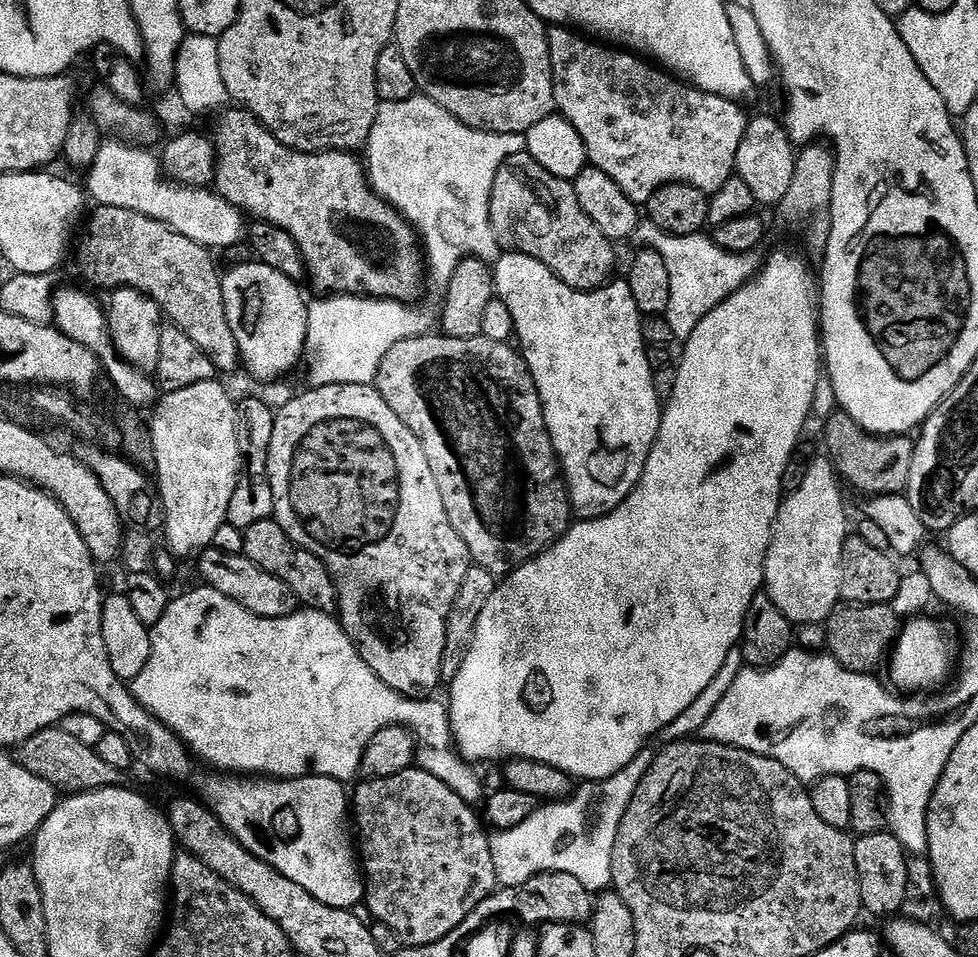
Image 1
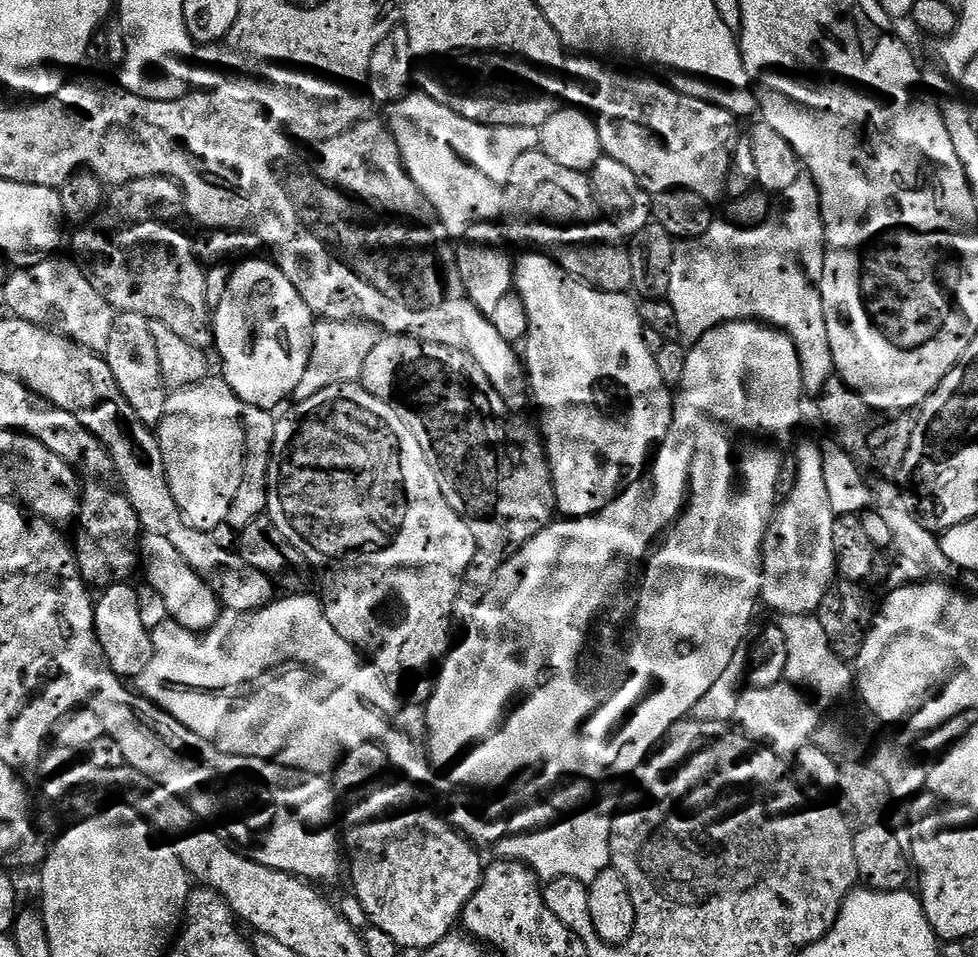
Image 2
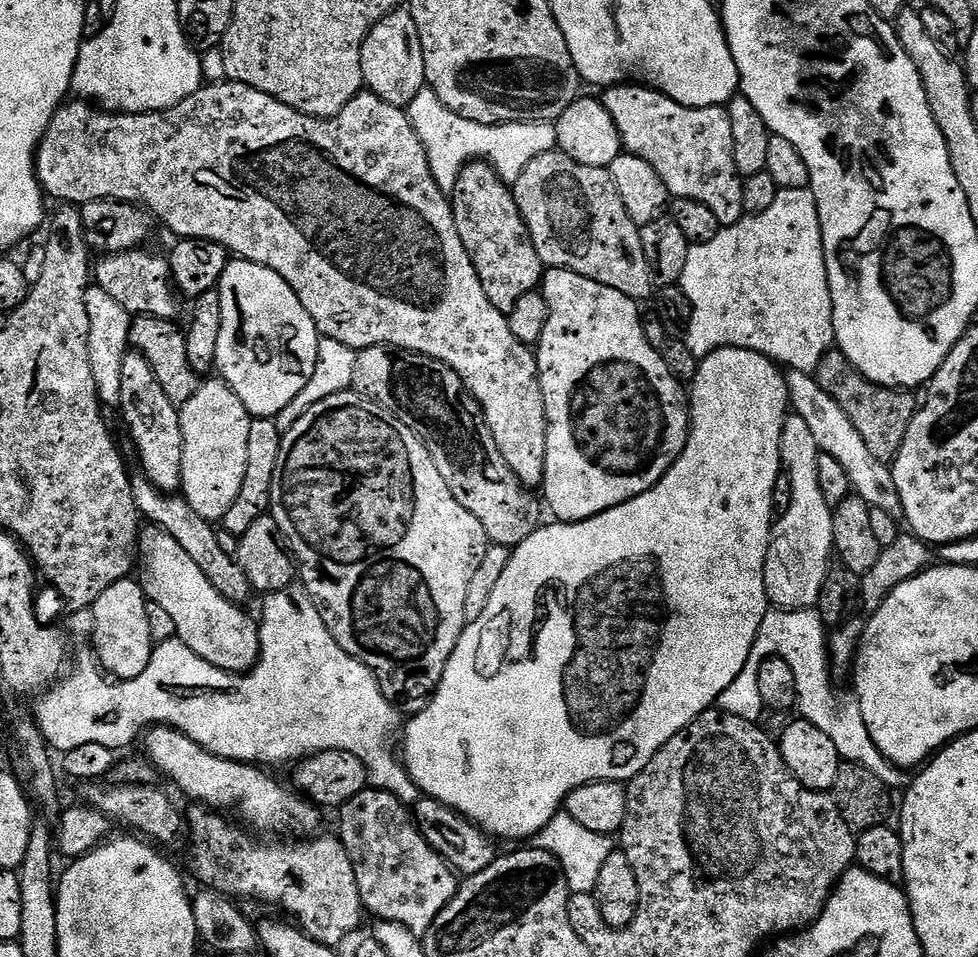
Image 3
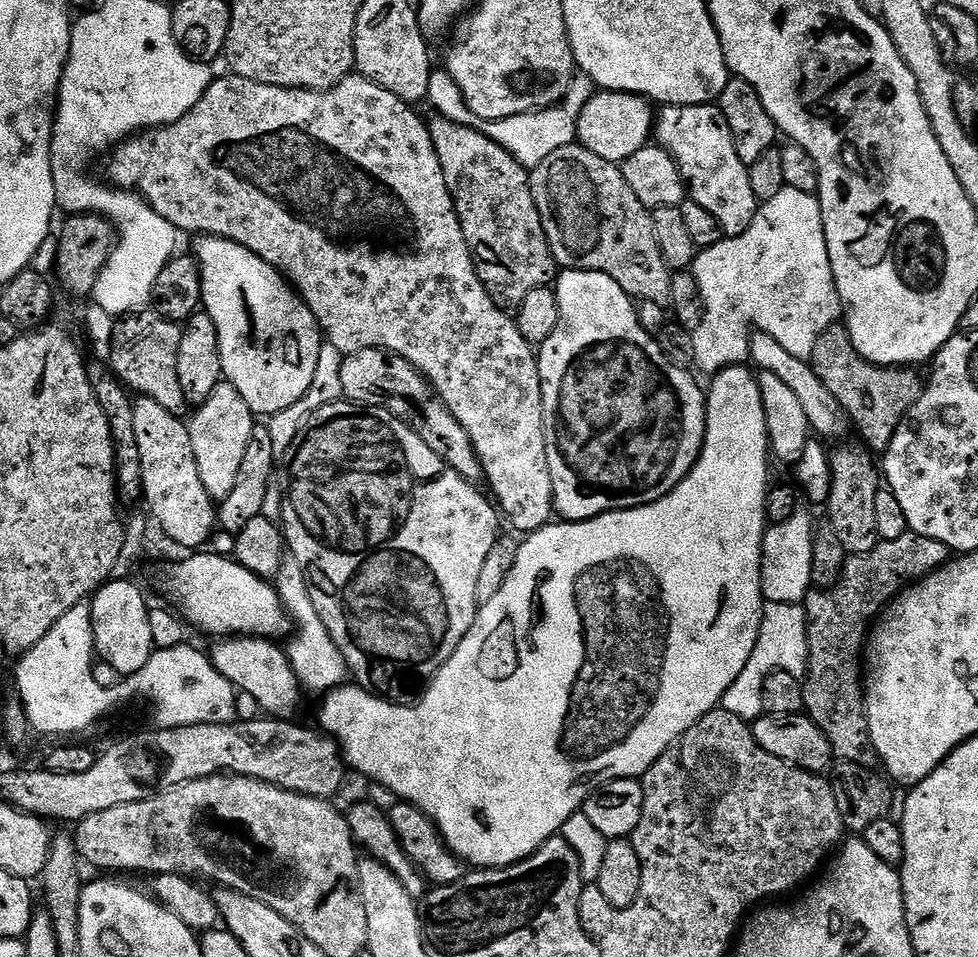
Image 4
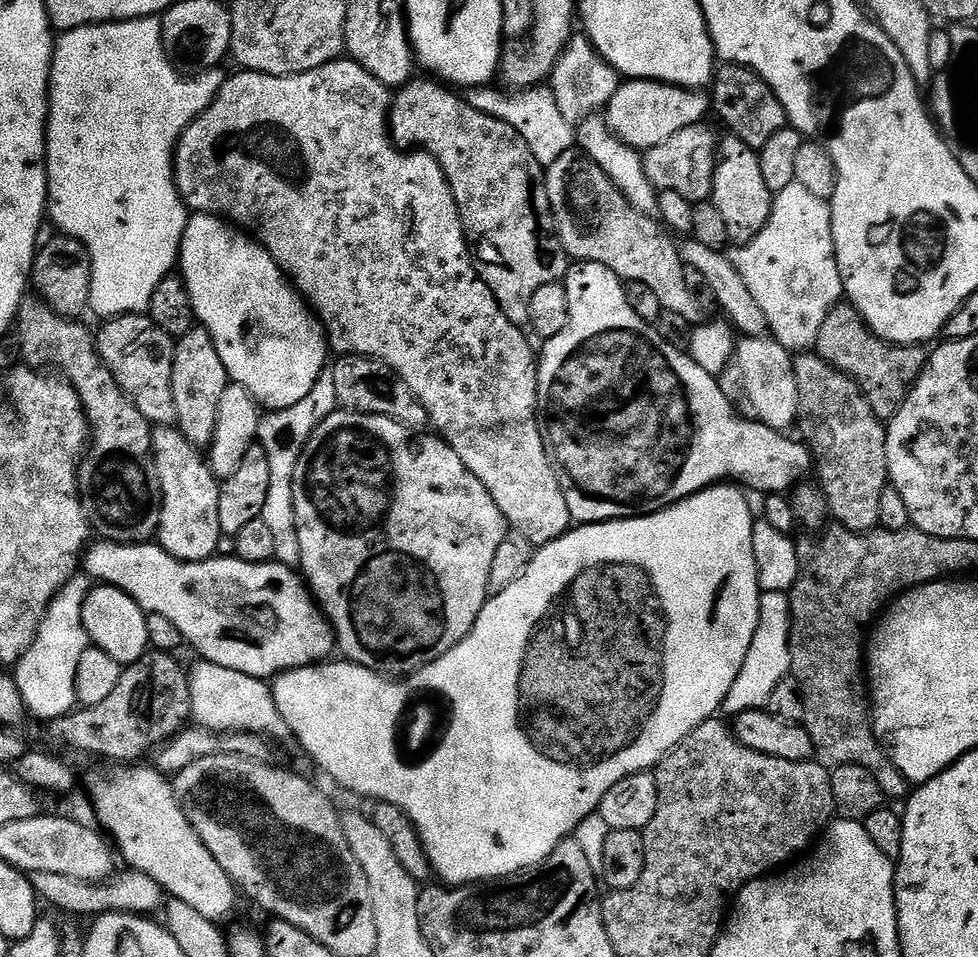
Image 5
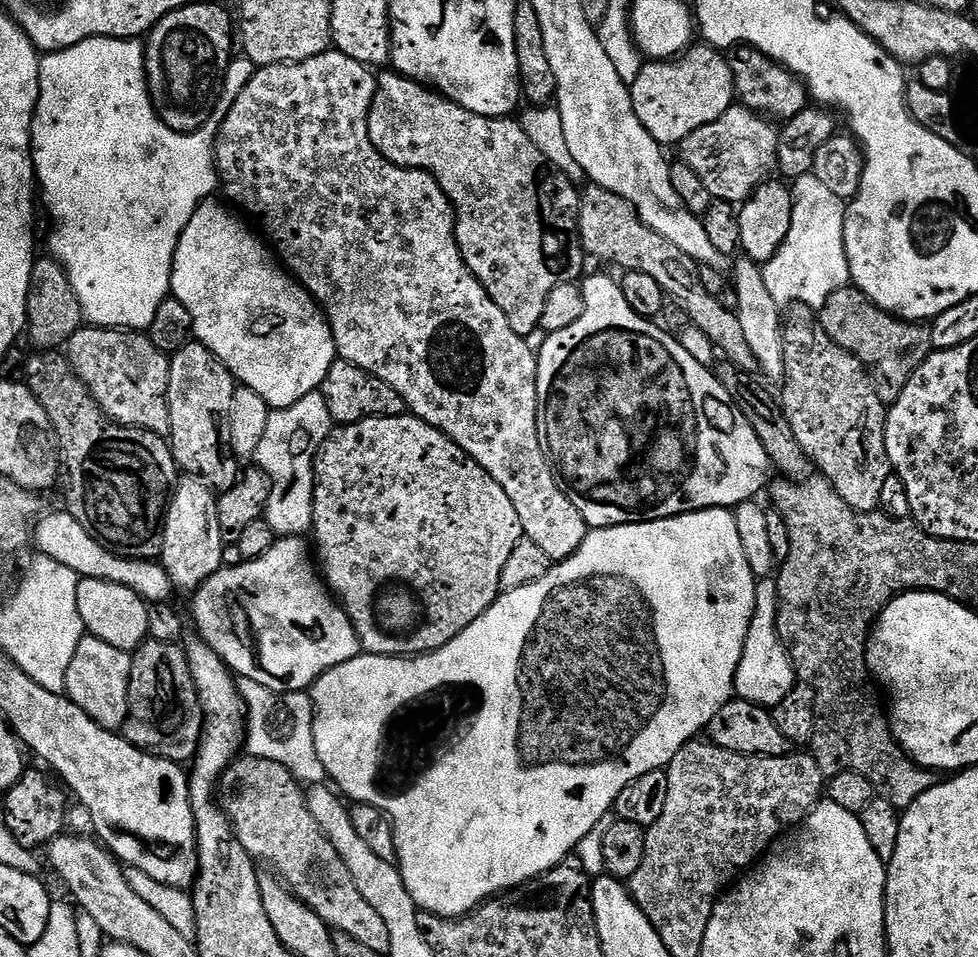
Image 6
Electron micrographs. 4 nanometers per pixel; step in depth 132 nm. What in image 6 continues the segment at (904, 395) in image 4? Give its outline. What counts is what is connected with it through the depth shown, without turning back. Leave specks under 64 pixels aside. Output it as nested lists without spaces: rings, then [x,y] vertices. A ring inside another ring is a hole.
[[[855,286],[839,288],[826,298],[826,302],[818,309],[820,325],[842,350],[854,354],[858,362],[864,364],[868,375],[872,377],[872,385],[882,398],[885,406],[891,406],[906,390],[906,382],[922,366],[922,362],[934,351],[931,331],[923,323],[915,320],[901,320],[891,312],[883,312],[872,299]]]

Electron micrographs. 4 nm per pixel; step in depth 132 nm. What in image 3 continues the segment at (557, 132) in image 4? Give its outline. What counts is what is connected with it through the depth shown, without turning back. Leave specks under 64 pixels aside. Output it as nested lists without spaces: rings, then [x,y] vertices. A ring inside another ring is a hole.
[[[424,87],[410,102],[406,109],[410,122],[426,150],[426,158],[430,162],[430,170],[445,194],[451,193],[458,174],[467,164],[477,158],[483,158],[495,168],[496,173],[511,186],[517,178],[538,158],[538,154],[546,154],[557,147],[555,123],[547,120],[531,120],[516,124],[479,124],[470,122],[454,110],[450,110],[434,94],[434,90]]]

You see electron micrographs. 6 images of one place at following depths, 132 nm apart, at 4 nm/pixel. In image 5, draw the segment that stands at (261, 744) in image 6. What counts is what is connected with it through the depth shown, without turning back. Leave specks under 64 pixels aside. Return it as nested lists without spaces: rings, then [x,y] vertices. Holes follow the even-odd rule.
[[[197,659],[188,672],[191,719],[199,727],[212,732],[249,732],[263,736],[269,742],[289,739],[290,733],[282,710],[274,702],[271,687],[265,681],[226,666],[218,666],[209,660]]]

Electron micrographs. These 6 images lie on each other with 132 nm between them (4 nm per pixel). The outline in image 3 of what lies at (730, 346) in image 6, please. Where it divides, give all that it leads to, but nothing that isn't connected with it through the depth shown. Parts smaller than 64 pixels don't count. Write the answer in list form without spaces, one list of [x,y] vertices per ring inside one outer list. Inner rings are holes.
[[[553,150],[538,154],[538,158],[534,158],[534,162],[522,170],[511,189],[534,242],[534,250],[538,250],[538,258],[542,258],[545,269],[561,268],[582,274],[637,302],[651,298],[652,292],[654,293],[654,277],[650,262],[646,262],[646,250],[642,250],[641,225],[633,222],[630,214],[626,214],[626,205],[618,195],[618,186],[614,186],[614,178],[609,169],[582,166],[582,162],[574,162],[574,158],[566,153]]]

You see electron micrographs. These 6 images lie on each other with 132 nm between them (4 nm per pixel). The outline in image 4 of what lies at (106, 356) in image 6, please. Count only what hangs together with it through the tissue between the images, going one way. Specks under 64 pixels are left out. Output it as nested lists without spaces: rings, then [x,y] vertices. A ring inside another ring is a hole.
[[[155,310],[130,312],[115,321],[110,367],[125,388],[154,398],[170,414],[184,418],[190,405],[182,394],[182,382],[178,382],[178,342],[182,342],[181,325],[162,318]]]

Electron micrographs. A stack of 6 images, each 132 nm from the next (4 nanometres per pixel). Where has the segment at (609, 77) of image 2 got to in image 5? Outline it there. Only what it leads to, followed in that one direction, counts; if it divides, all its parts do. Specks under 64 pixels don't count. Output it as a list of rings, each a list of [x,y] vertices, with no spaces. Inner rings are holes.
[[[728,134],[719,141],[716,173],[712,183],[710,202],[722,214],[726,222],[728,243],[732,246],[749,244],[762,234],[766,222],[770,222],[774,194],[762,179],[760,153],[746,146],[737,136]]]

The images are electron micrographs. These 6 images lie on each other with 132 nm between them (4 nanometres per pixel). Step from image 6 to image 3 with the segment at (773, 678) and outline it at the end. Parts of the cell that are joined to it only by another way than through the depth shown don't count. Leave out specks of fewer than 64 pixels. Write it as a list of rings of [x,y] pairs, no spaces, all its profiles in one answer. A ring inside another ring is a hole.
[[[773,607],[762,618],[762,626],[758,630],[758,638],[754,642],[754,650],[738,678],[722,690],[718,701],[719,711],[734,714],[734,718],[746,718],[759,721],[760,715],[766,712],[762,698],[758,694],[758,670],[764,660],[772,656],[790,662],[790,670],[794,670],[794,682],[798,682],[798,712],[818,730],[830,734],[834,746],[838,746],[841,761],[849,764],[866,766],[888,789],[907,789],[910,776],[905,769],[895,767],[874,746],[874,738],[870,738],[870,730],[866,730],[866,722],[862,718],[860,703],[854,698],[840,701],[836,688],[832,685],[833,673],[830,671],[828,658],[828,637],[826,625],[819,607],[815,608],[778,608]]]

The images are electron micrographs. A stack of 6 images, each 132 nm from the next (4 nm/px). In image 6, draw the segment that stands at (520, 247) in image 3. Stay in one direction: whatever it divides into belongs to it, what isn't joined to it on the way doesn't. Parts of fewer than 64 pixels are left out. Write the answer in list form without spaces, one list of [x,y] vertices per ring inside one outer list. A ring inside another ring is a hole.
[[[384,70],[376,76],[368,129],[370,142],[374,142],[390,163],[429,172],[436,179],[456,214],[456,241],[466,266],[474,278],[478,278],[486,294],[490,294],[494,306],[506,314],[506,322],[510,322],[514,334],[525,338],[537,335],[550,290],[579,281],[585,275],[586,253],[580,245],[577,185],[551,164],[534,142],[530,142],[519,119],[474,114],[395,70]]]

